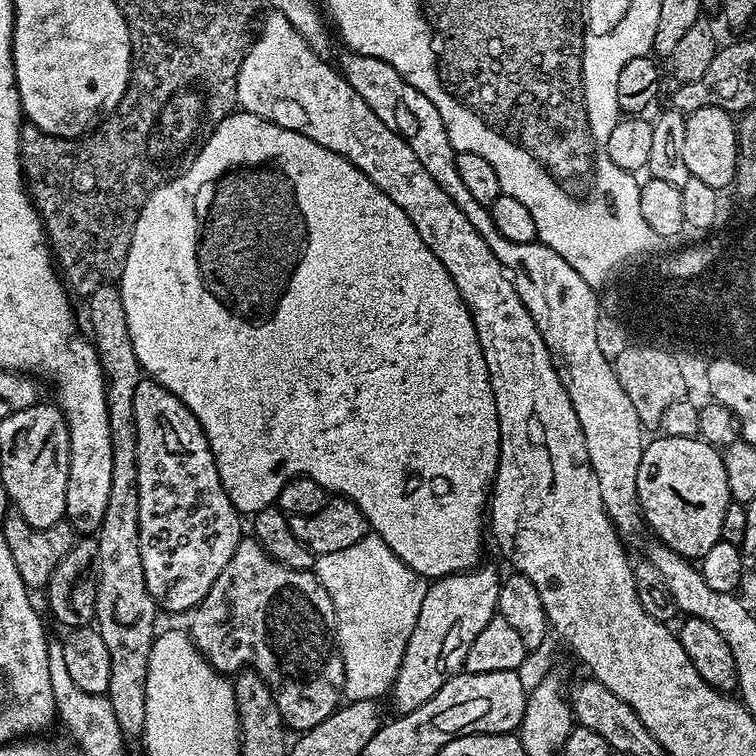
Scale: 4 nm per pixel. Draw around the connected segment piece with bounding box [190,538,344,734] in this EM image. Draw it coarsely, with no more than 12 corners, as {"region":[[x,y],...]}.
{"region":[[241,539],[190,635],[254,669],[285,725],[336,711],[344,663],[315,571]]}

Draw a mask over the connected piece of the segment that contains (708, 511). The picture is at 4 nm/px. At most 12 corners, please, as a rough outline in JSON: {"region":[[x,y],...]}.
{"region":[[657,436],[636,499],[655,539],[696,562],[721,539],[724,457]]}

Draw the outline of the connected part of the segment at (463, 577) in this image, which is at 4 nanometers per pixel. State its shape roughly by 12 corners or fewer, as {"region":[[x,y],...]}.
{"region":[[501,573],[433,579],[390,689],[403,714],[459,676]]}

